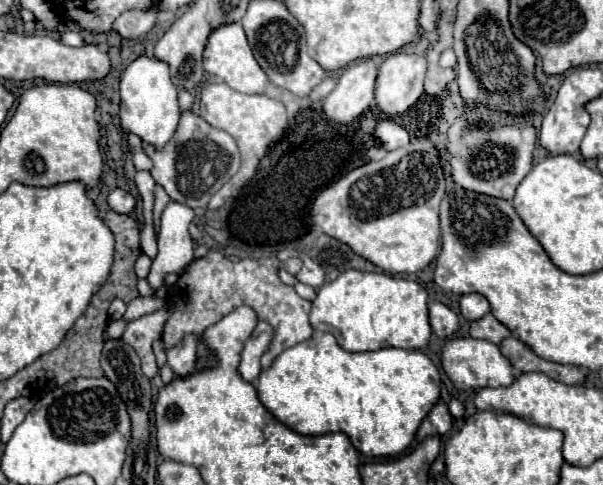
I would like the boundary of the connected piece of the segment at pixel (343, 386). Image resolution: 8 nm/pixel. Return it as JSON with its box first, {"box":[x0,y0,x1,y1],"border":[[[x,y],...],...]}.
{"box":[256,332,440,456],"border":[[[316,332],[310,340],[286,348],[270,368],[262,370],[256,392],[266,410],[298,434],[344,432],[364,456],[396,456],[412,444],[420,422],[438,402],[440,372],[436,364],[418,350],[380,348],[374,352],[346,352],[332,334]]]}

